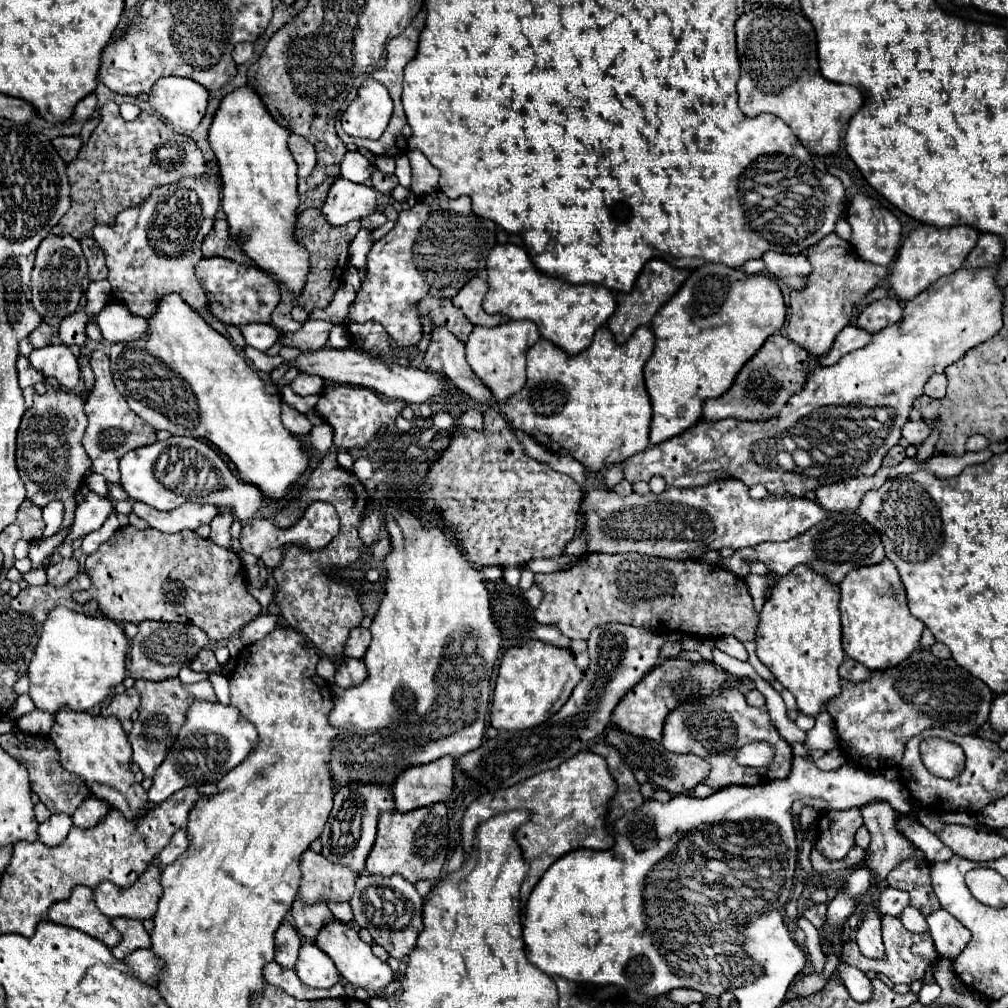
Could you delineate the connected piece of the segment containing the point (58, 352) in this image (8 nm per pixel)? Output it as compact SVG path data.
M45 346L39 350L33 350L29 356L29 362L43 374L57 378L59 384L67 390L73 390L77 382L81 380L81 372L77 366L77 358L69 350L69 346Z

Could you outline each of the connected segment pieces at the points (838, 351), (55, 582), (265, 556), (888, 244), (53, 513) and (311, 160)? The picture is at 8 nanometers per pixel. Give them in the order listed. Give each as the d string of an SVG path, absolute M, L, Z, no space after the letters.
M847 326L847 328L843 328L843 330L839 332L839 336L837 336L837 340L835 340L829 356L819 358L821 366L831 366L831 364L835 364L841 356L845 356L845 354L849 354L849 352L853 352L853 350L859 350L859 348L867 346L867 344L873 340L873 336L875 336L873 332L867 332L867 330L859 328L859 326Z
M67 558L65 564L49 566L47 568L47 584L55 586L55 588L65 586L73 576L77 576L77 568L79 568L79 564L73 558Z
M279 548L267 550L267 552L261 554L261 560L263 560L263 564L265 564L269 570L277 568L277 566L281 564L281 558L283 558L283 550L279 550Z
M855 194L847 208L847 222L851 224L851 230L853 230L851 244L861 260L879 264L879 266L889 266L893 262L901 242L901 222L889 208L885 208L883 204L879 204L869 196Z
M49 502L47 506L43 506L43 518L47 524L47 528L43 530L43 536L53 536L59 530L59 524L63 520L63 504Z
M291 134L289 150L295 156L295 162L299 166L297 176L307 178L311 174L313 166L315 166L315 148L313 148L313 144L309 144L305 138L301 138L297 134Z

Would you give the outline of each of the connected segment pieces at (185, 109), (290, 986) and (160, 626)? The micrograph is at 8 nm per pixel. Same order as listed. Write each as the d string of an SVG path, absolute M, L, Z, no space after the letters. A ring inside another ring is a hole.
M161 78L149 94L151 108L181 132L191 132L207 110L209 92L189 78Z
M269 962L265 964L263 968L263 976L265 976L265 982L267 984L273 984L273 986L279 986L281 990L285 990L287 994L291 994L293 998L299 998L299 1000L315 1000L315 998L341 998L345 996L345 988L341 984L335 984L333 988L329 990L319 990L319 988L311 988L311 986L305 986L297 974L289 968L283 968L281 964L277 962Z
M143 620L139 624L139 632L131 642L131 676L143 680L165 680L175 678L183 666L189 666L193 658L209 644L209 636L205 630L193 624L179 624L179 622L155 622Z

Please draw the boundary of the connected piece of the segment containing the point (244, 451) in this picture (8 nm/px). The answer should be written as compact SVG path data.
M165 294L159 298L155 312L147 318L147 336L113 344L109 358L119 394L127 398L129 408L143 422L155 430L209 440L231 458L241 480L257 484L267 498L283 498L305 472L309 456L303 450L299 438L291 436L279 418L279 388L273 384L273 390L269 390L269 386L233 348L233 344L215 332L195 310L191 310L179 294Z

